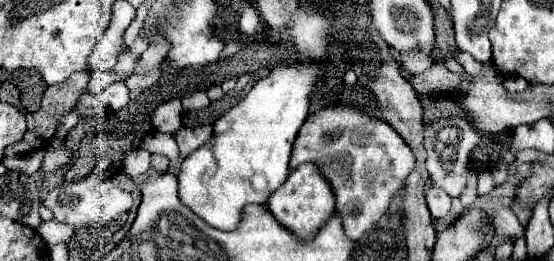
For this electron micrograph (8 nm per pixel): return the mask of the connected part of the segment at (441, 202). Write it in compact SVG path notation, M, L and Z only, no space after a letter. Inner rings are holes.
M426 187L426 203L430 209L430 215L434 219L444 219L450 211L450 203L452 199L448 195L444 195L444 191L436 189L436 187Z

